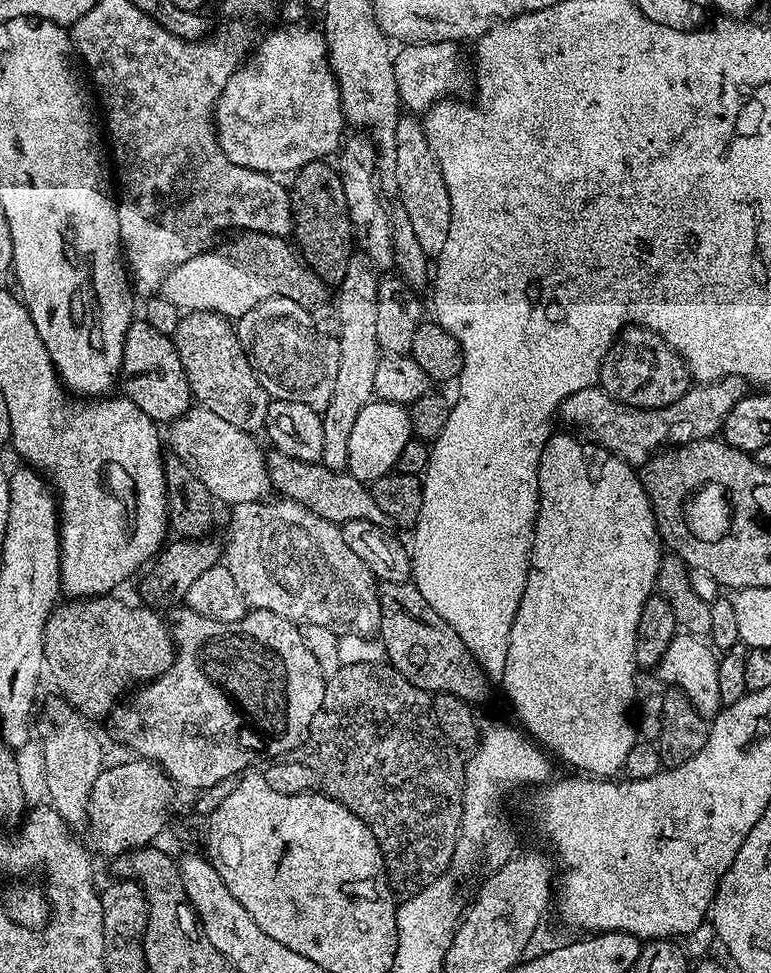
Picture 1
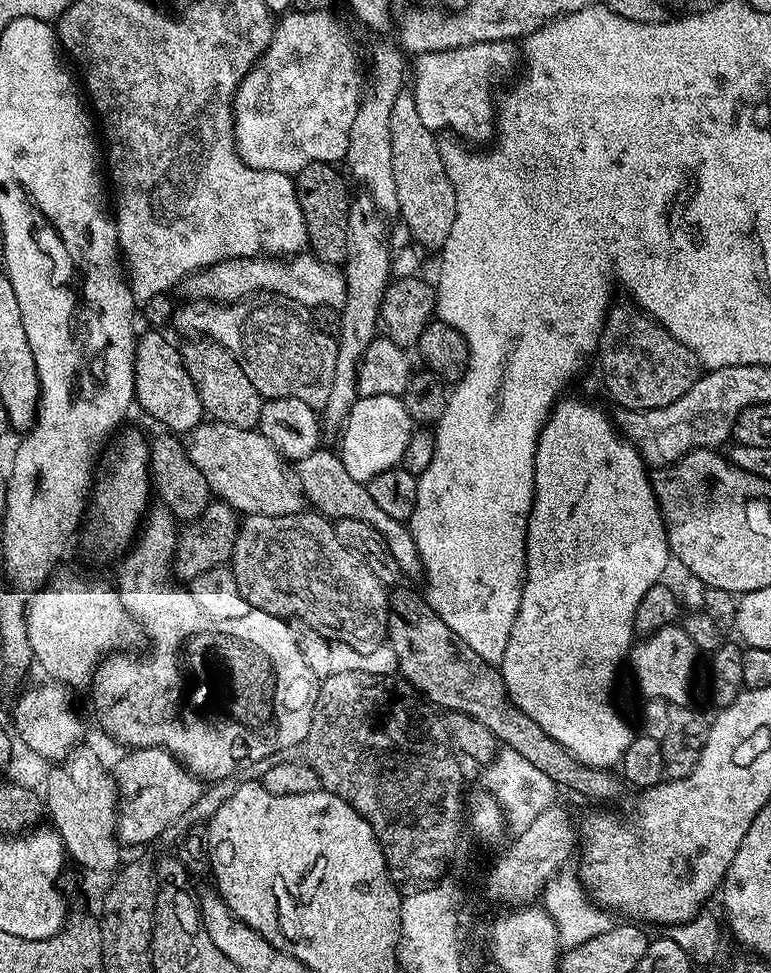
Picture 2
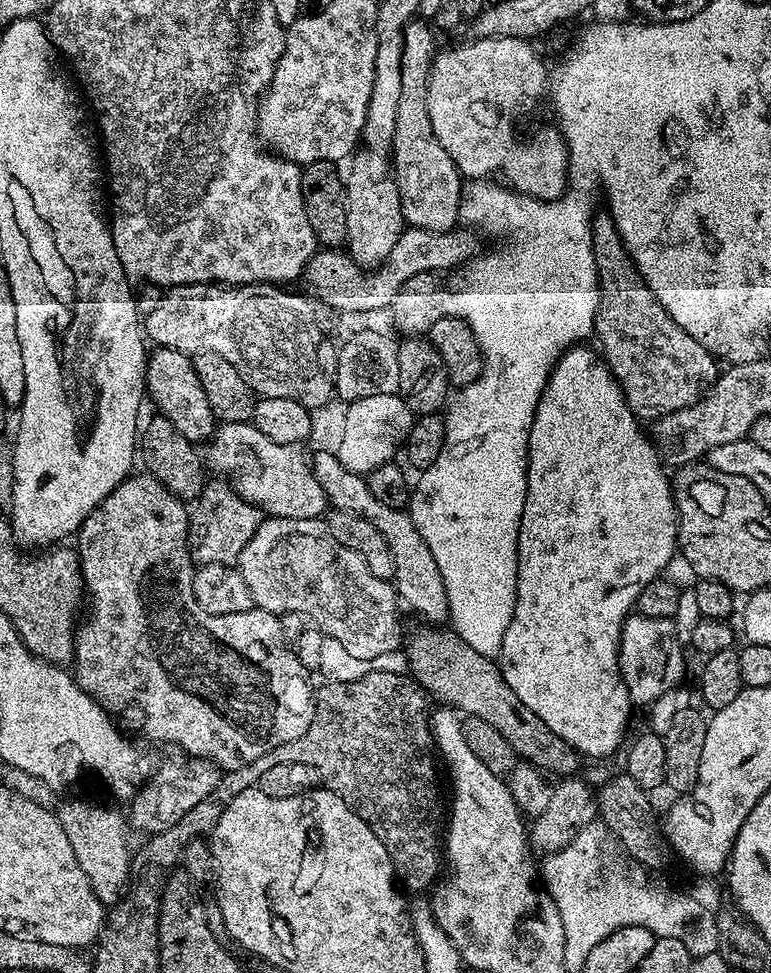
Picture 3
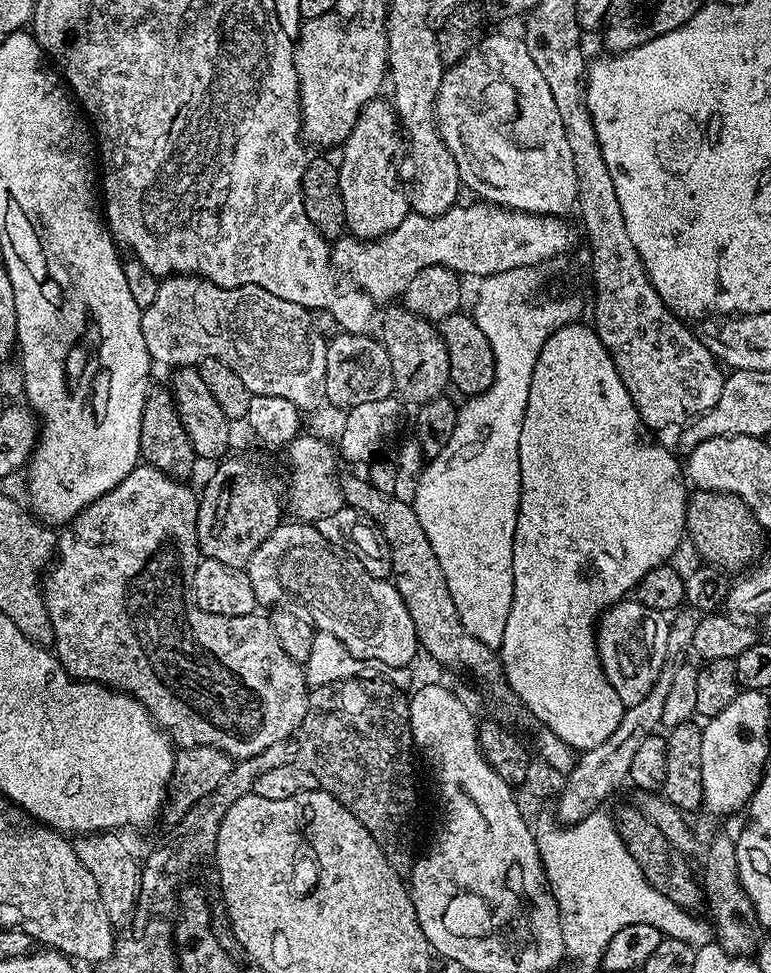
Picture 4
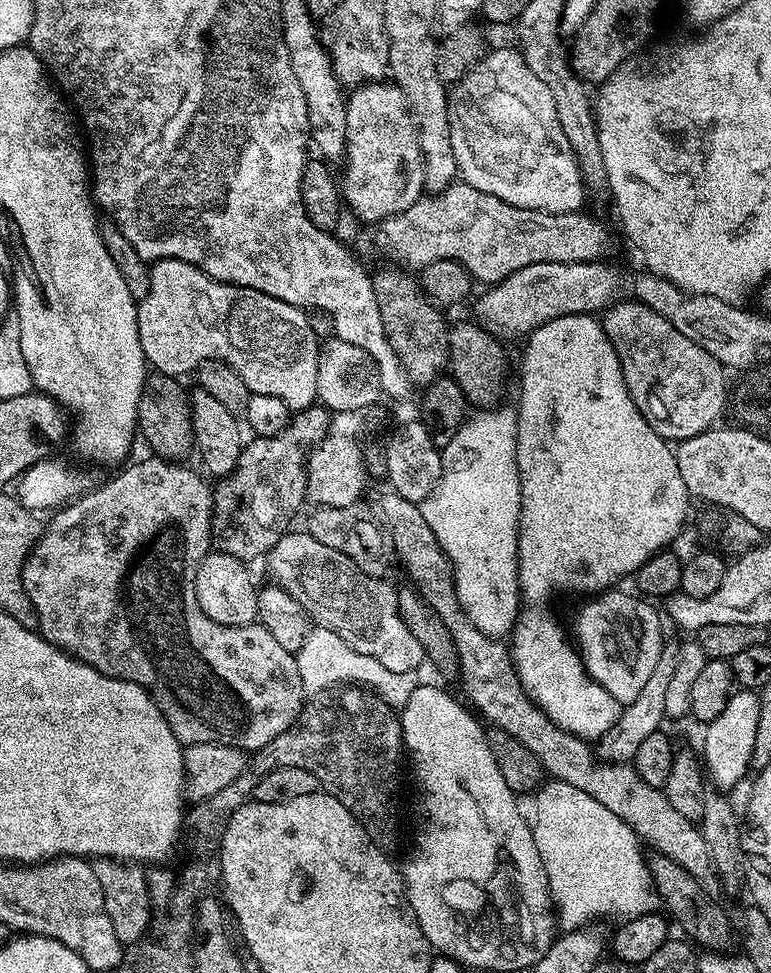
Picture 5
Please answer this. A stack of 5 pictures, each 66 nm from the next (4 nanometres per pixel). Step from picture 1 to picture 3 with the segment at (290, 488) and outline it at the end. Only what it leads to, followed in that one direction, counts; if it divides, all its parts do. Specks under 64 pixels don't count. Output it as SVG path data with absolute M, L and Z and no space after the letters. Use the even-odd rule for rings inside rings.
M335 451L313 455L311 462L312 473L318 478L329 505L335 511L358 514L366 518L366 522L378 526L378 530L386 538L386 546L390 546L390 554L396 567L394 587L397 597L405 605L408 603L424 619L421 621L432 626L443 625L448 620L446 586L442 582L442 574L438 574L438 562L434 562L434 554L430 554L430 546L426 546L422 534L418 534L418 526L414 526L411 515L403 508L386 506L383 502L378 502L378 498L370 494L367 479L363 475L346 470Z

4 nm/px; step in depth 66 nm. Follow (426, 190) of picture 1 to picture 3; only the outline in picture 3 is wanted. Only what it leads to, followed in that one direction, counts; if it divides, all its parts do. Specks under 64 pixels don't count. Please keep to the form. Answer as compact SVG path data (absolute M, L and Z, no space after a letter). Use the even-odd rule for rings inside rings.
M413 18L404 30L402 42L402 94L399 95L398 112L390 156L396 167L394 179L402 202L405 225L431 232L450 232L460 220L462 177L456 163L442 150L442 142L434 138L426 94L430 86L432 61L436 59L438 45L432 37L433 29L420 18Z

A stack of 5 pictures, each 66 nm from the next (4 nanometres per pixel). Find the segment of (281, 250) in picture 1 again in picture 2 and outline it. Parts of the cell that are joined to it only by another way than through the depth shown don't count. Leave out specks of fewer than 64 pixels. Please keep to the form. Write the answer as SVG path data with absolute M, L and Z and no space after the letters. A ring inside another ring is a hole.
M308 250L287 258L243 256L240 260L223 260L204 269L203 272L185 277L182 281L183 288L185 297L217 302L235 302L253 294L285 296L298 302L304 310L317 308L339 310L344 307L348 297L343 271L337 265L313 256Z

